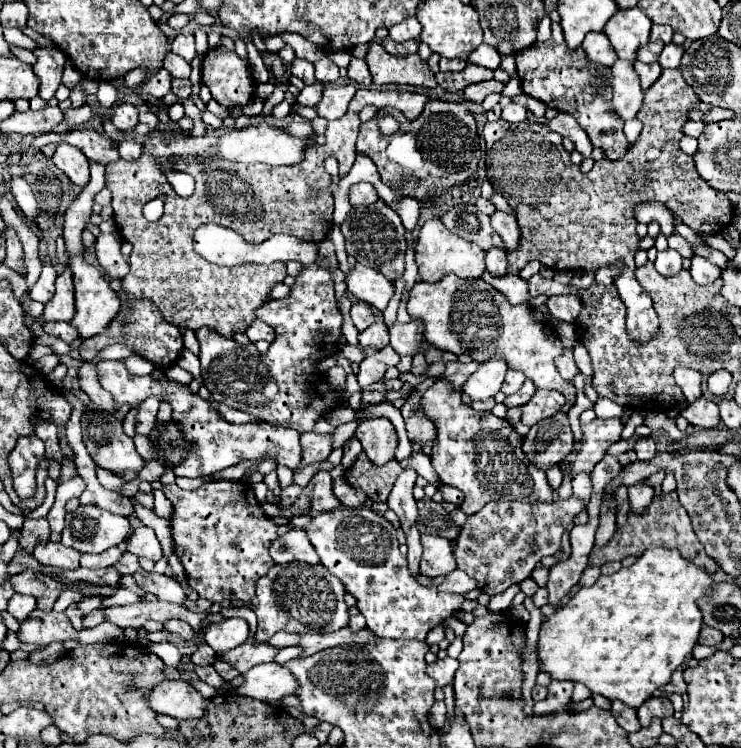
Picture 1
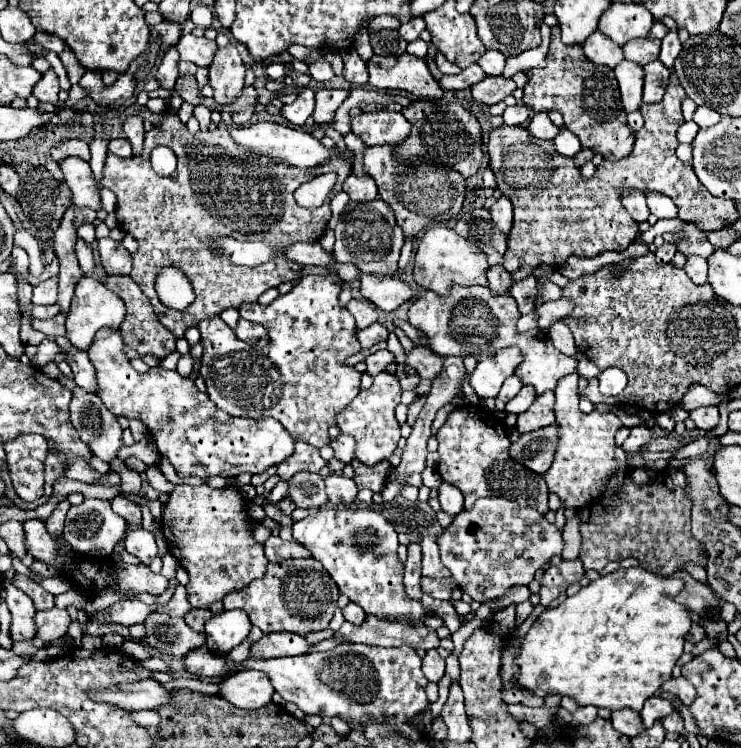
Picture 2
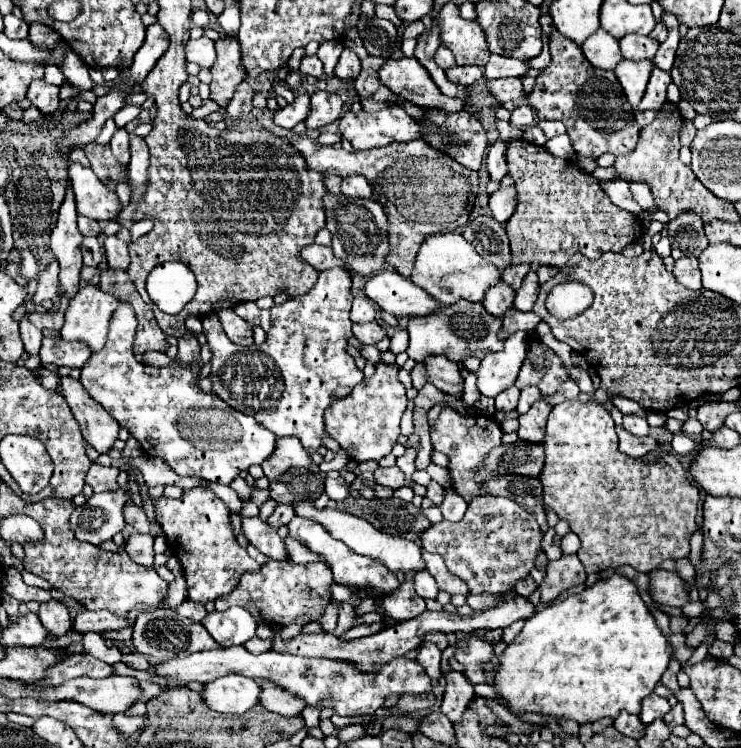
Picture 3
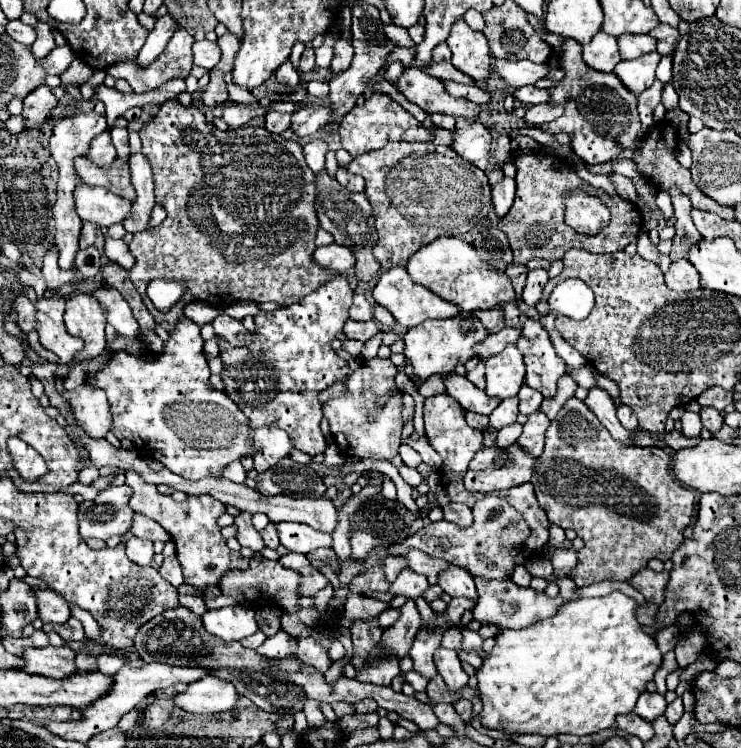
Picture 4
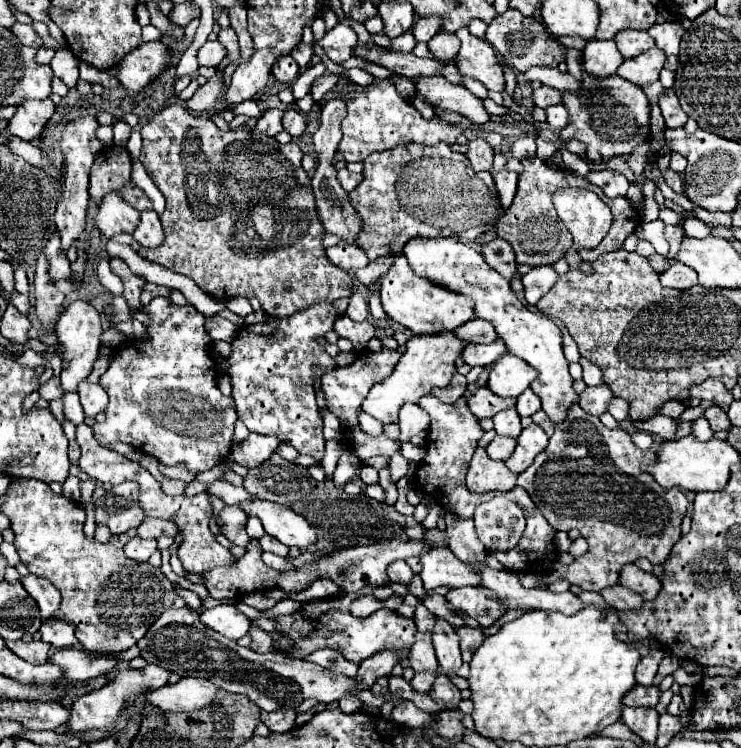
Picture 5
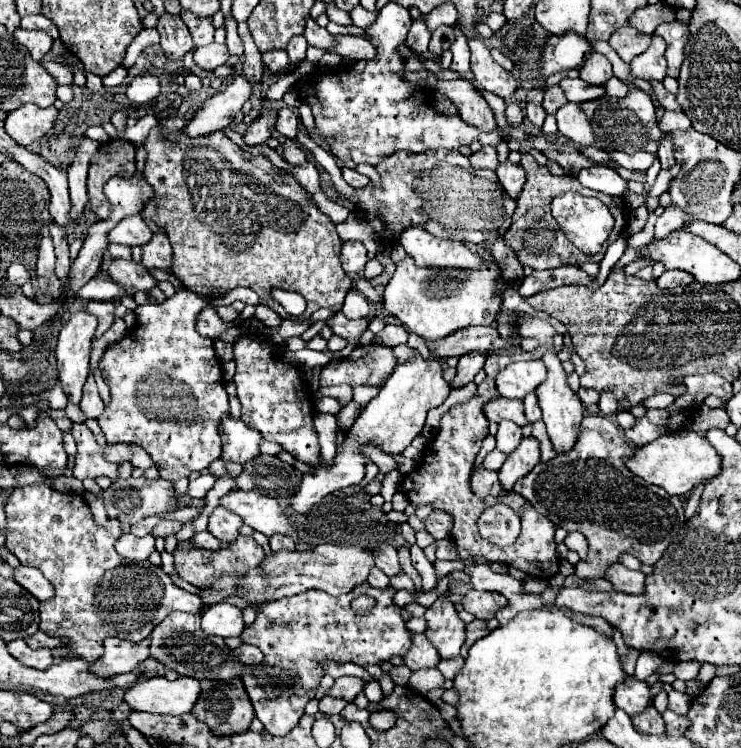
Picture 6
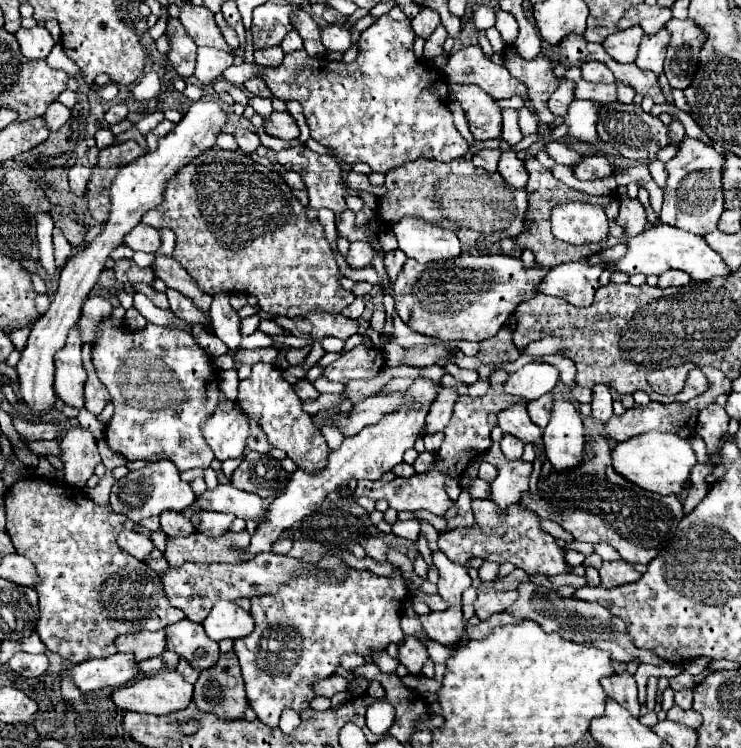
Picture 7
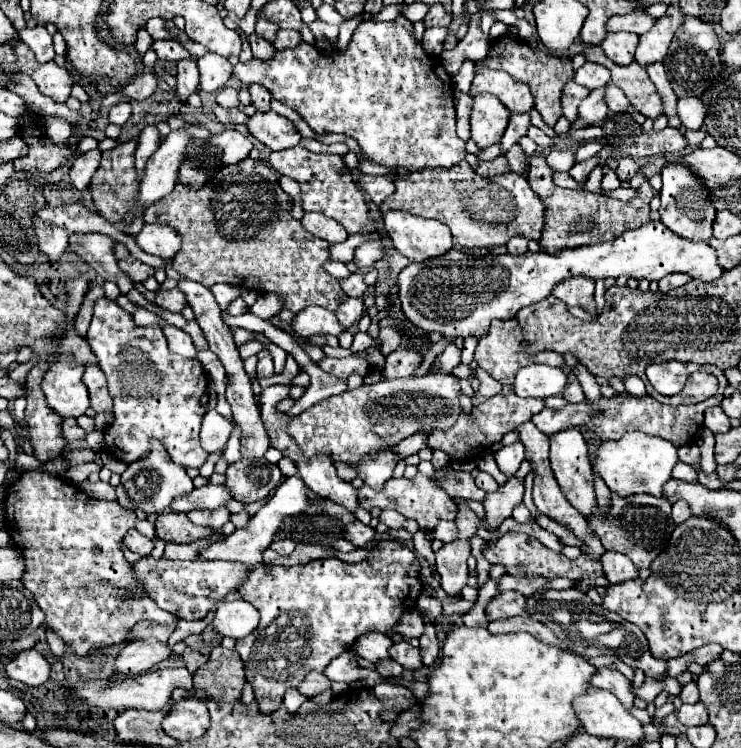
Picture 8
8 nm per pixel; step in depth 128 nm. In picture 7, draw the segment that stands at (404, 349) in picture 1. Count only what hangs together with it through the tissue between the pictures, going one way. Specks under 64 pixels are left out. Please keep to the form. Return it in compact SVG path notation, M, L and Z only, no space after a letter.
M512 404L512 408L498 412L498 426L522 442L542 444L542 430L530 420L524 404Z

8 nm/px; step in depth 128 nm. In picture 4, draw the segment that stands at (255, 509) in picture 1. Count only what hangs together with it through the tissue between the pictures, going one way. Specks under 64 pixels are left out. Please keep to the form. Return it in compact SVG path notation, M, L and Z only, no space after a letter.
M132 470L126 472L126 484L132 488L130 508L156 520L164 530L170 532L170 538L176 544L176 558L184 572L184 582L196 588L200 594L204 594L208 586L218 586L224 572L248 568L250 558L244 558L240 552L230 550L220 532L220 526L216 524L216 520L226 512L224 504L212 500L212 496L188 496L184 502L174 502L170 496L160 494L156 486L146 484Z

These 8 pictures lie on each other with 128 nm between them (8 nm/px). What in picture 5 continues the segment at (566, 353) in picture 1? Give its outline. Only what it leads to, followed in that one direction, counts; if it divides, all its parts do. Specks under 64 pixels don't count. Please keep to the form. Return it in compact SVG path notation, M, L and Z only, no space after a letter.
M572 404L564 422L560 422L550 438L548 448L536 456L536 460L518 476L518 486L522 486L534 504L540 508L544 518L556 530L580 530L586 538L590 550L578 556L572 564L564 568L554 568L544 574L544 582L552 584L556 580L568 580L582 590L600 592L610 588L620 578L620 568L646 558L652 564L664 564L672 546L680 540L680 522L688 510L688 498L678 488L662 488L652 474L644 472L642 466L656 462L654 450L640 450L630 442L628 432L606 428L600 418L584 412L580 404Z

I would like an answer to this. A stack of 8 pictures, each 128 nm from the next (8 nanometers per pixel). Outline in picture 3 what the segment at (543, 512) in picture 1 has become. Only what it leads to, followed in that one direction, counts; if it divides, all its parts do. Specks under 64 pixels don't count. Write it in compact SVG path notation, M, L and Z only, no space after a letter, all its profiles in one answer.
M476 496L460 522L432 524L422 534L422 548L440 554L446 568L468 584L470 594L506 594L530 574L542 540L544 532L526 508L500 496Z

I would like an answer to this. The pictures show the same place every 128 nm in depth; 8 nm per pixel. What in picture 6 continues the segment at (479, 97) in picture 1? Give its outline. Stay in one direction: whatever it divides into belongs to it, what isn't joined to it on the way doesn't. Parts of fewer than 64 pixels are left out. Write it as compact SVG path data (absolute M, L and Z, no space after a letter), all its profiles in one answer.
M550 86L550 88L546 88L544 90L544 100L542 100L542 106L544 106L544 110L548 112L548 114L554 114L560 106L564 106L568 100L566 100L566 96L564 96L564 92L562 92L562 88L560 86Z

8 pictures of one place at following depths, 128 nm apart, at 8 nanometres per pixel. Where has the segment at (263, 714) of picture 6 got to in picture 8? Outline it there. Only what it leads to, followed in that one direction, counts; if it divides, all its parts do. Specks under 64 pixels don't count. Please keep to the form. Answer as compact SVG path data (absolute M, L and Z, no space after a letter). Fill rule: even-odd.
M382 540L376 546L376 552L358 564L348 564L338 558L320 558L306 566L268 566L258 564L248 580L238 588L240 596L250 602L260 612L258 628L236 642L236 652L240 654L246 670L246 680L254 688L258 710L272 714L280 708L284 692L288 688L298 688L308 672L324 672L330 660L350 650L354 642L368 632L382 632L394 636L394 628L404 614L416 606L416 598L422 590L418 580L420 562L412 550L394 540ZM270 658L286 658L286 670L270 670Z

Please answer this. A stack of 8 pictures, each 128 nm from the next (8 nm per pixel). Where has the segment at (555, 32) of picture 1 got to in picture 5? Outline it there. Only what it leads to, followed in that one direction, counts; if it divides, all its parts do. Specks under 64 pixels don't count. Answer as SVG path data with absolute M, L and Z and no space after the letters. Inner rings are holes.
M582 72L580 88L576 92L562 92L562 104L568 110L568 124L558 130L558 138L562 142L570 138L582 142L588 162L604 164L612 156L626 156L650 134L650 104L646 94L618 74L598 78ZM539 136L536 138L537 152L536 155L544 161L549 160L553 154L557 151L558 141L554 140L554 142L548 142L548 140L544 141Z

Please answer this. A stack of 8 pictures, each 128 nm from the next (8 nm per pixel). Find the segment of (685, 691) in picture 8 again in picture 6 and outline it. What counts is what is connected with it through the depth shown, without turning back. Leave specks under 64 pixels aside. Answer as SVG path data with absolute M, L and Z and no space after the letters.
M672 690L668 694L668 708L676 714L686 714L688 708L690 708L690 702L692 702L692 698L688 694L682 694L682 692L676 692L676 690Z

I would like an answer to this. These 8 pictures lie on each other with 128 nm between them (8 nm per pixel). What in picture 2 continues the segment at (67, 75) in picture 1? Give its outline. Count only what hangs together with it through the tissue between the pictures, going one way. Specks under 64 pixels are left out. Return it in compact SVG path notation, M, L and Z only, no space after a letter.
M64 50L62 54L58 54L60 56L60 60L62 60L62 64L64 64L64 68L66 68L66 74L68 74L68 80L70 80L70 84L74 86L74 84L78 84L78 80L82 78L82 74L86 72L84 68L80 68L80 62L76 60L76 56L74 56L74 52L72 50Z

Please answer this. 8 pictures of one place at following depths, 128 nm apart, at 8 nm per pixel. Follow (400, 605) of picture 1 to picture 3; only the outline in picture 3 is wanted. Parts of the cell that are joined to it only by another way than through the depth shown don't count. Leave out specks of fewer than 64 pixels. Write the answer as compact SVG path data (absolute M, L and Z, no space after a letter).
M294 516L290 520L290 524L288 524L288 532L290 532L292 538L296 538L304 546L308 546L318 556L322 556L324 562L328 562L328 566L330 566L330 570L334 574L334 582L336 584L350 586L350 588L366 588L366 590L374 592L376 596L388 596L388 594L392 594L400 586L396 574L392 570L388 570L380 560L374 560L374 558L360 556L360 554L352 552L346 544L340 544L340 540L332 538L330 532L322 524L316 524L314 520Z

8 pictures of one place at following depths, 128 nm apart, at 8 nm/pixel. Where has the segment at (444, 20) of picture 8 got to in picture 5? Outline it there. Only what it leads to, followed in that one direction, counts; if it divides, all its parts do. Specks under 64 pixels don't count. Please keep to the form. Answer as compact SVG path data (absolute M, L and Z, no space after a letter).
M408 30L408 32L392 38L390 40L390 48L384 48L384 50L392 50L392 52L396 52L396 50L400 50L400 52L412 52L414 46L416 46L416 40L414 40L412 32Z

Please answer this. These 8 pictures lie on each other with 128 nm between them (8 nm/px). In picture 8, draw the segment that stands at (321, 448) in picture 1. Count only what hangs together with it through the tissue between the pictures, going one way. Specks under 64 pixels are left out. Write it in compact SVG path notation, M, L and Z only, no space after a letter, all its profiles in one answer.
M216 408L208 410L204 420L202 420L202 430L200 430L202 448L210 454L224 450L232 432L234 432L234 422L232 420L218 414Z

